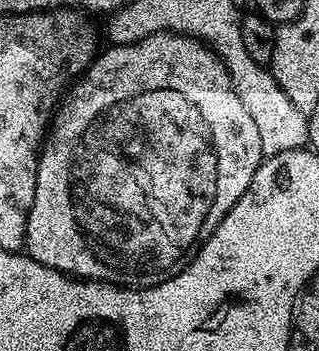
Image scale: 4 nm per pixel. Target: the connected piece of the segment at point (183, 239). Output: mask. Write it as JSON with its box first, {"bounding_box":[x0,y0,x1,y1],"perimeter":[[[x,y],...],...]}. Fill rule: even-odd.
{"bounding_box":[26,32,265,288],"perimeter":[[[158,32],[133,44],[112,44],[105,52],[103,49],[83,76],[67,89],[50,121],[40,149],[34,206],[30,206],[30,214],[26,218],[26,254],[34,258],[34,262],[42,262],[42,266],[50,266],[81,280],[104,280],[107,284],[119,284],[126,288],[149,288],[161,284],[177,276],[192,261],[197,248],[208,241],[218,222],[222,222],[238,198],[246,194],[258,166],[265,159],[258,127],[254,124],[250,110],[235,93],[228,65],[203,40],[179,32]]]}

